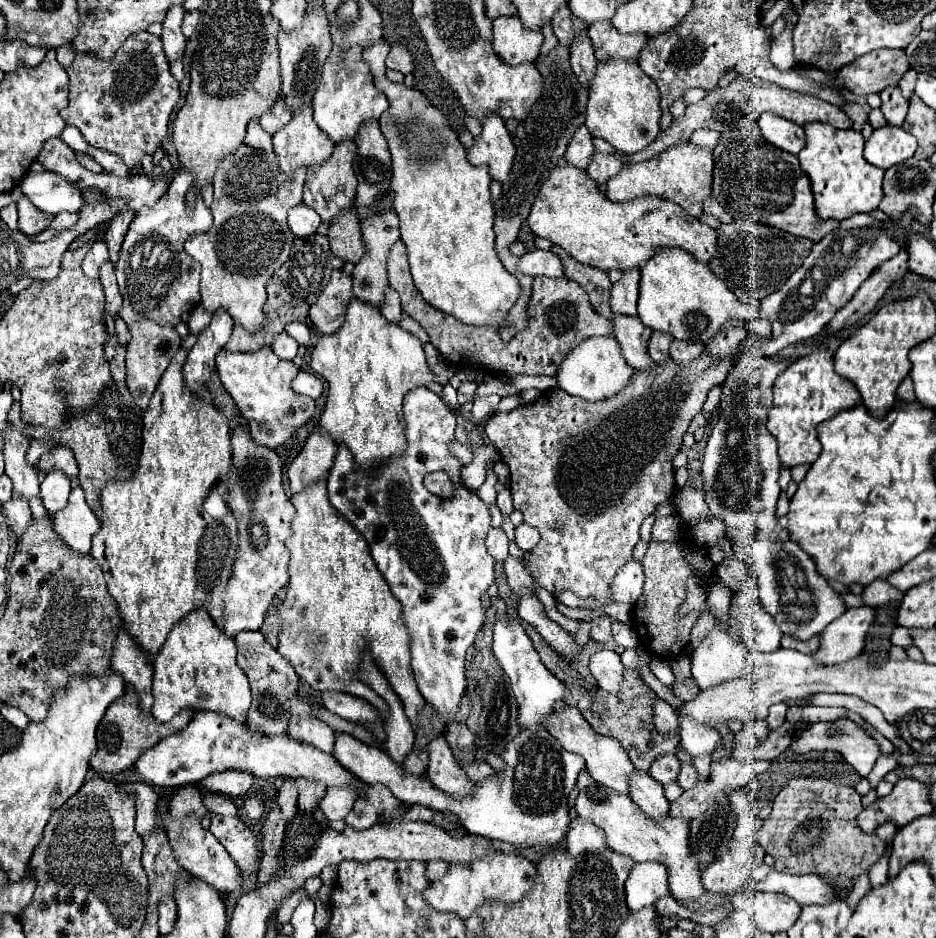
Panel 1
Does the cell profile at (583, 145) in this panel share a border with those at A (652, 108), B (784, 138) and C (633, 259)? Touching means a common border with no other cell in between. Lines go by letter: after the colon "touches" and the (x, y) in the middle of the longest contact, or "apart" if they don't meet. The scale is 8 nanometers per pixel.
A: touches (588, 130)
B: apart
C: touches (576, 166)

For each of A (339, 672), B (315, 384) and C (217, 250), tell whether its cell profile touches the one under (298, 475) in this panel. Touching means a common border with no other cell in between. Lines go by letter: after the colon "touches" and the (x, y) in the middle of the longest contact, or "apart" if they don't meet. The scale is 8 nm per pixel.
A: touches (309, 485)
B: apart
C: apart

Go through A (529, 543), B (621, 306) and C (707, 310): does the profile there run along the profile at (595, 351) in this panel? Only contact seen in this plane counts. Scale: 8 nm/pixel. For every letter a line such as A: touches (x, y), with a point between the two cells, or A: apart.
A: apart
B: apart
C: apart

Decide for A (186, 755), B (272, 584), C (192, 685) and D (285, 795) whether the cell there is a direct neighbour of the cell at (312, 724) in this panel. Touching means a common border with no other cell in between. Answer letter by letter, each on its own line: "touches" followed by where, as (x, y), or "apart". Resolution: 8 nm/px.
A: touches (309, 744)
B: apart
C: apart
D: apart

